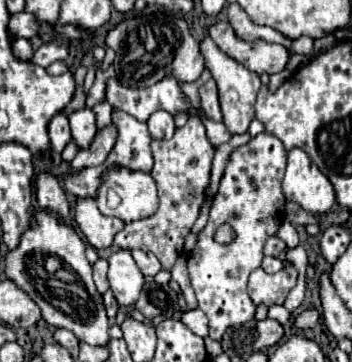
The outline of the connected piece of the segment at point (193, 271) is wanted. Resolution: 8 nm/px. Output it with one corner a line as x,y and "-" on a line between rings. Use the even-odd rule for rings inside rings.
262,132
262,134
254,136
248,144
236,148
230,154
230,160
226,162
224,176
222,176
218,192
212,200
208,224
198,234
198,244
190,252
190,260
188,260
188,274
190,274
190,282
192,282
192,288
194,288
196,300
198,300
198,308
208,316
210,338
214,338
214,340
220,340
228,326
248,322
256,314
256,304
250,300
248,292
246,292
246,282
248,282
250,272
256,270
262,264
262,258
264,258
262,248
264,248
266,240
278,232
278,228
284,220
286,198
282,194
282,188
280,188
280,182
284,178
284,168
286,168
286,150
284,150
282,142
274,134
268,134
268,132
-
222,224
228,224
234,232
234,238
228,244
220,244
214,238
216,230

